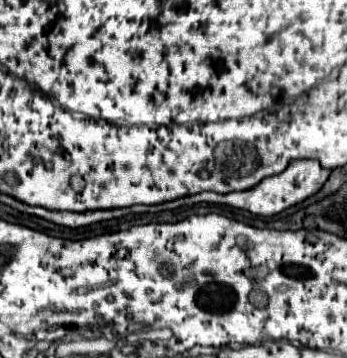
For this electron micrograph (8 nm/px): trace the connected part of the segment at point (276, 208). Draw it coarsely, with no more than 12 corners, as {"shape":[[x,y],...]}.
{"shape":[[291,162],[251,190],[195,196],[269,218],[317,194],[329,170]]}

